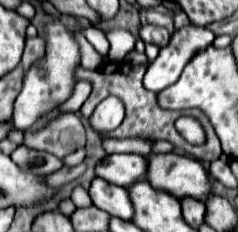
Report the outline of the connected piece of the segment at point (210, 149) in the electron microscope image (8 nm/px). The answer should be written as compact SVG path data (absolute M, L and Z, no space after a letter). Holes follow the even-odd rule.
M107 61L107 63L103 63L99 69L93 69L93 71L81 67L81 71L77 71L77 81L89 81L91 87L93 87L89 99L87 99L87 101L83 103L83 107L81 107L81 115L87 119L87 117L93 113L93 109L97 107L99 101L103 101L107 95L115 95L115 97L119 97L119 99L123 101L123 105L125 105L125 119L123 119L123 123L121 123L115 131L105 133L103 137L135 137L135 135L143 135L143 137L149 137L149 139L153 139L153 141L167 139L167 141L171 141L177 149L183 149L187 155L195 157L197 161L207 161L207 163L209 163L209 161L219 159L219 157L221 157L221 143L219 143L217 133L213 131L213 125L209 123L207 115L205 115L203 111L197 111L197 109L165 111L163 107L159 107L157 95L151 93L151 91L147 91L147 89L143 87L143 83L141 83L141 81L143 81L143 73L145 73L145 65L131 65L131 63L127 63L127 61ZM181 115L193 115L193 117L197 117L197 119L203 123L205 133L207 133L205 145L191 145L191 143L187 143L187 141L179 135L179 131L175 129L175 119L181 117Z

